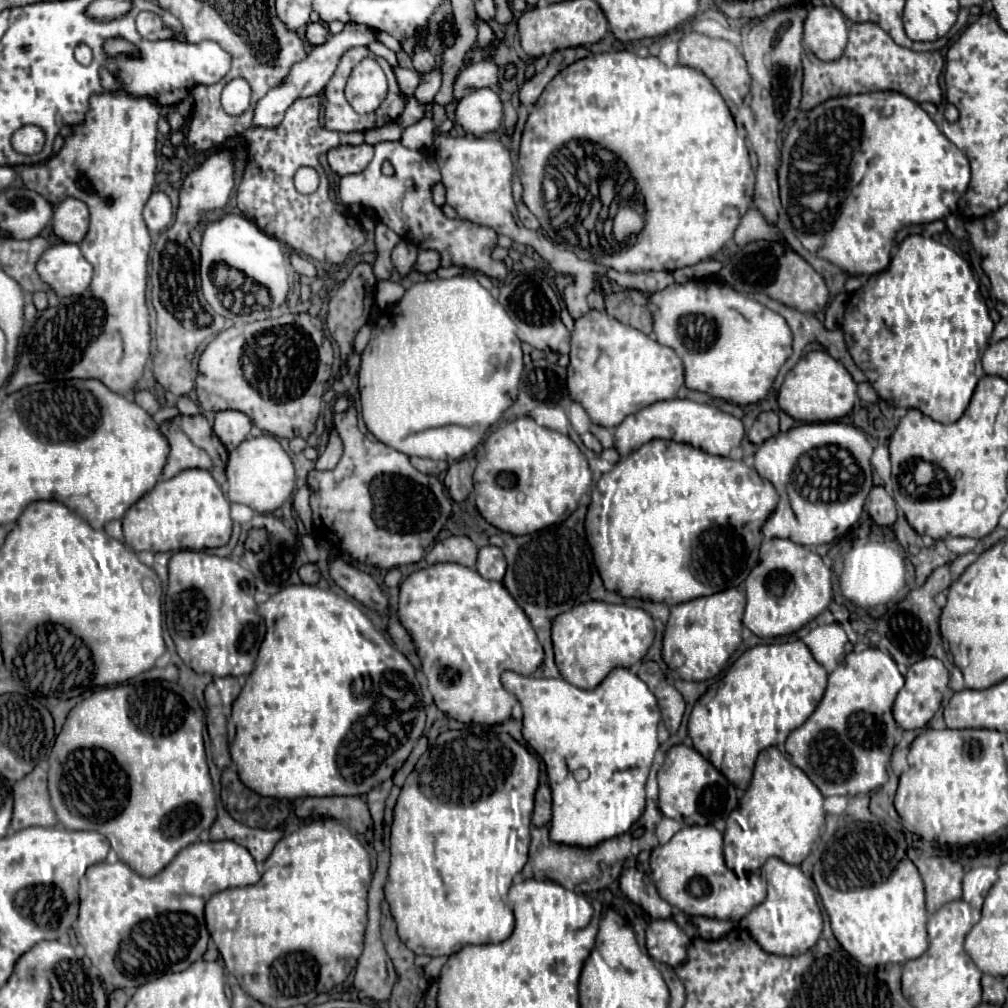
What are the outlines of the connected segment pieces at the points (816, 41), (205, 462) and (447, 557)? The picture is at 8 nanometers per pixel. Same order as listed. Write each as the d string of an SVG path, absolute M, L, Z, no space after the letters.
M816 6L804 20L804 44L820 60L838 60L848 42L844 14L836 6Z
M176 420L164 422L160 426L160 432L166 436L166 440L170 444L170 456L168 456L168 462L166 462L164 472L162 472L164 480L168 480L168 478L172 478L178 472L188 470L188 468L212 470L210 456L190 442L190 438L180 430Z
M450 536L450 538L434 544L426 552L426 562L428 564L456 562L456 564L474 568L476 554L478 554L478 548L476 548L476 544L468 536Z

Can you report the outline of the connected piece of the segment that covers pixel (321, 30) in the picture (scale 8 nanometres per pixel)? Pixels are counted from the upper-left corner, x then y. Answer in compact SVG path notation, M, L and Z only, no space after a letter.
M316 22L316 24L308 24L308 28L306 28L306 40L308 40L312 46L320 46L320 44L324 44L324 42L328 40L328 36L330 36L330 32L328 32L326 26L320 24L320 22Z

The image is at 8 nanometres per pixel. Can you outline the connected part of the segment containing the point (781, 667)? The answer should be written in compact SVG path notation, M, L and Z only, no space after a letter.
M802 640L784 644L760 644L746 650L724 674L716 696L708 704L694 706L688 720L688 734L692 738L692 746L706 760L710 760L716 770L720 770L736 788L746 790L752 780L758 752L768 746L778 746L780 740L784 742L792 730L806 722L806 718L814 712L820 698L824 696L826 678L826 670L812 658L812 654L808 654L808 648Z

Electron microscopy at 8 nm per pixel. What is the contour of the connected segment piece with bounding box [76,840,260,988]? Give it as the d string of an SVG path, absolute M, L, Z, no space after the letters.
M194 842L180 850L176 858L156 876L142 878L128 864L94 864L86 870L84 880L80 880L80 916L76 938L84 948L92 964L102 972L110 974L114 988L138 988L152 978L160 978L168 972L182 972L192 962L200 960L206 952L210 934L204 924L204 904L208 898L220 890L232 886L250 886L260 880L254 858L248 850L236 842Z

